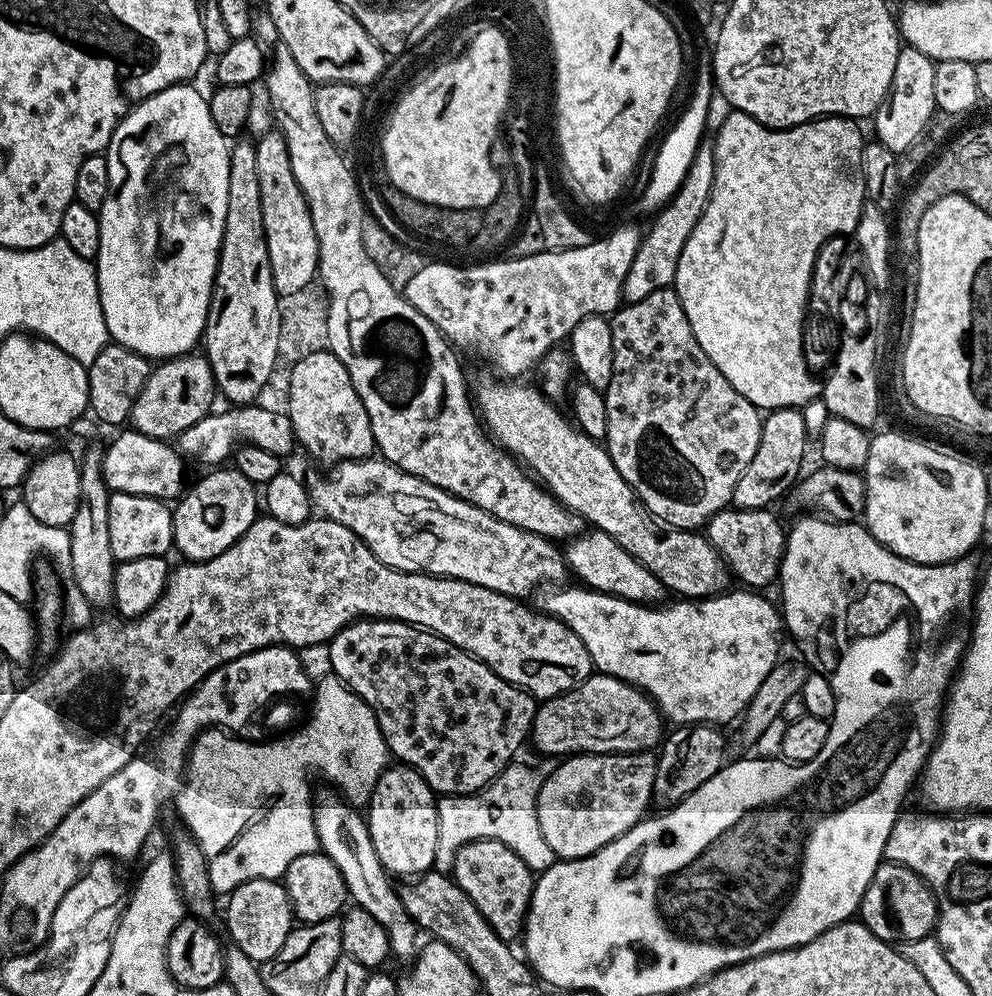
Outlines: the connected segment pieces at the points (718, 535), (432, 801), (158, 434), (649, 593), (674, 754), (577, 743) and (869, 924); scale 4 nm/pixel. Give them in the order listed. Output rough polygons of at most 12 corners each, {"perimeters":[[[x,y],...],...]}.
{"perimeters":[[[729,506],[706,535],[741,585],[780,574],[785,525],[768,508]],[[407,764],[381,772],[366,805],[393,877],[437,863],[437,797]],[[207,356],[149,371],[131,427],[171,441],[209,415]],[[605,532],[567,541],[571,575],[593,592],[659,605],[663,582]],[[710,724],[673,727],[656,756],[652,804],[680,804],[726,763]],[[593,674],[537,707],[548,756],[646,752],[666,721],[651,696]],[[882,862],[858,909],[878,938],[932,936],[936,895]]]}

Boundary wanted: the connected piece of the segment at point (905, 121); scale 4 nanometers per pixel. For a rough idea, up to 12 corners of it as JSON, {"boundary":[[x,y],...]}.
{"boundary":[[901,47],[874,113],[875,139],[905,152],[933,112],[937,61]]}

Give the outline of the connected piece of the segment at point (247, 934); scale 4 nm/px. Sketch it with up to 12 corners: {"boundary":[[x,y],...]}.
{"boundary":[[251,880],[227,900],[231,943],[274,958],[294,927],[280,880]]}

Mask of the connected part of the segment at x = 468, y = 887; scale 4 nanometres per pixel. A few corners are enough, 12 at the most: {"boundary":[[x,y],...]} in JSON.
{"boundary":[[470,842],[450,865],[498,938],[523,933],[534,874],[510,846]]}

